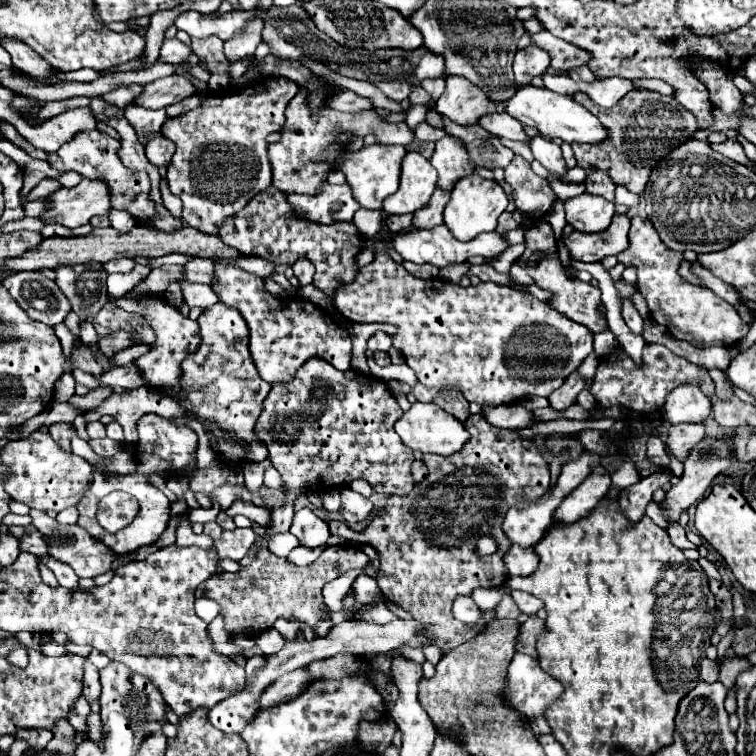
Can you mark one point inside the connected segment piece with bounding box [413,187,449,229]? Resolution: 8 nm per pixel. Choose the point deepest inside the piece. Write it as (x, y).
(432, 214)

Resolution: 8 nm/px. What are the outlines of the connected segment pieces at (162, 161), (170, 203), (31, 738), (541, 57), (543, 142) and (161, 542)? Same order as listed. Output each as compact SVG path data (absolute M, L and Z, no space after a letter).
M161 135L151 137L149 143L145 145L145 155L149 163L155 167L169 167L173 153L175 153L175 145Z
M161 181L161 195L163 195L163 203L169 209L169 213L173 217L181 217L181 201L175 195L169 193L169 187L167 187L165 181Z
M19 729L15 733L15 737L27 741L31 745L31 749L39 751L39 749L45 749L45 745L51 741L53 733L49 729L31 729L31 731L29 729Z
M529 45L525 49L519 49L513 63L515 81L519 85L531 83L535 75L543 75L545 69L551 65L551 57L547 57L547 51L539 49L537 45Z
M531 137L529 139L529 147L535 155L535 159L549 171L549 173L555 173L559 179L565 175L567 167L565 167L565 159L561 155L561 147L553 141L553 139L547 139L547 137Z
M184 513L177 514L170 519L166 530L162 533L162 535L159 537L159 539L155 543L158 548L167 547L167 546L173 545L175 543L176 529L179 525L181 515L183 515L183 514Z

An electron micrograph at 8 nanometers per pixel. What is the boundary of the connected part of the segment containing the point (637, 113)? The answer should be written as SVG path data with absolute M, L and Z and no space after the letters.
M631 91L611 109L595 105L585 93L573 93L571 97L579 105L587 107L607 129L607 141L601 141L599 145L571 145L577 165L583 167L587 175L595 171L605 171L617 185L625 185L631 193L637 195L641 195L647 187L651 169L655 169L655 165L659 165L659 161L663 161L663 157L671 153L671 149L677 149L679 143L693 139L697 131L693 113L687 113L687 109L683 109L683 105L675 101L675 97L665 97L655 91Z

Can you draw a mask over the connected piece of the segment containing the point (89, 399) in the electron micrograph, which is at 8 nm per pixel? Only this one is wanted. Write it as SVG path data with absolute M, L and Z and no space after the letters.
M101 385L101 387L97 387L97 389L91 389L85 397L77 397L77 395L73 395L73 397L71 397L71 403L77 405L79 409L83 409L83 411L91 411L91 409L95 409L97 405L101 405L111 393L113 393L111 387Z

